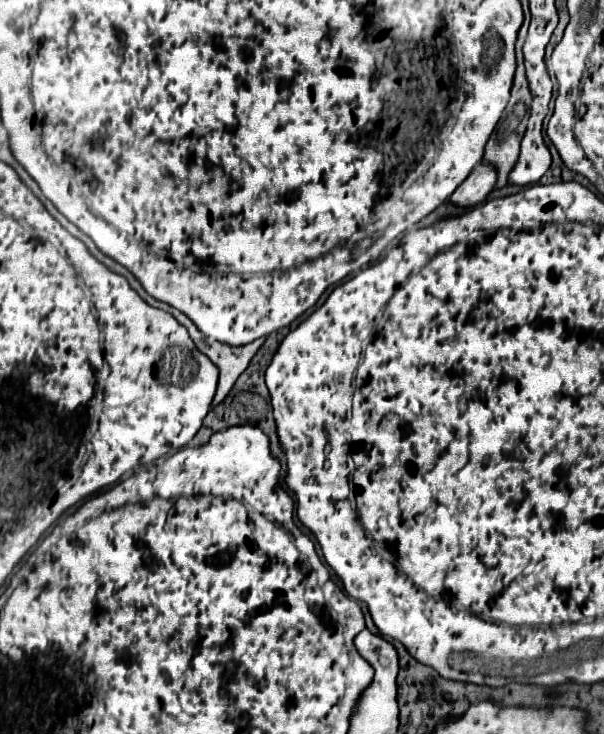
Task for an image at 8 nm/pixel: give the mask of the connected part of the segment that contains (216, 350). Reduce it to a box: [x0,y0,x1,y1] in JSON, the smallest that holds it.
[146,298,266,406]

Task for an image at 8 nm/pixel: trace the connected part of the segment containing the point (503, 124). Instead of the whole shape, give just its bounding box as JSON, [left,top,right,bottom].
[482,36,530,188]

